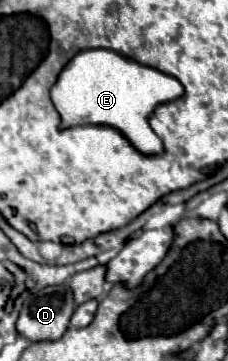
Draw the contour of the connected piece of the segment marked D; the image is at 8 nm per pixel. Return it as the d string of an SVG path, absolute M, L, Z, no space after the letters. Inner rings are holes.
M47 286L29 294L23 302L17 332L35 342L57 340L67 330L75 308L77 304L69 286Z

